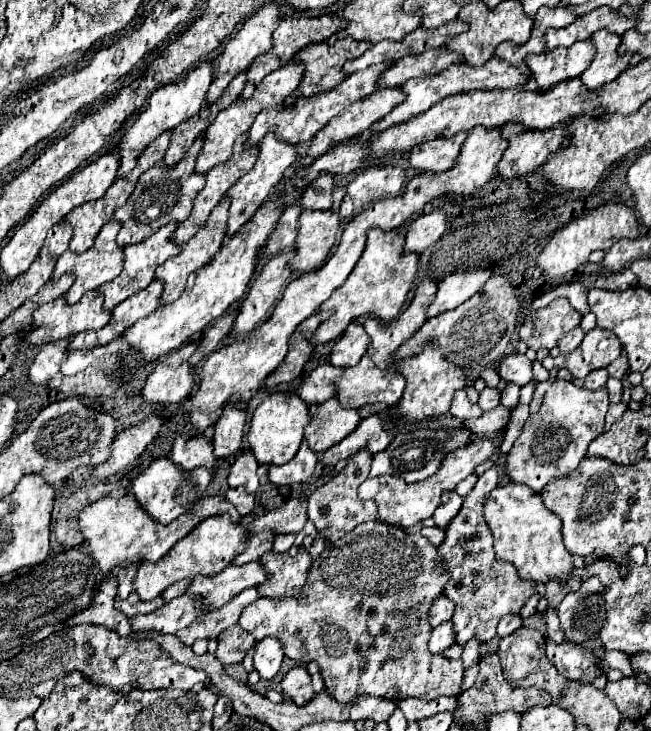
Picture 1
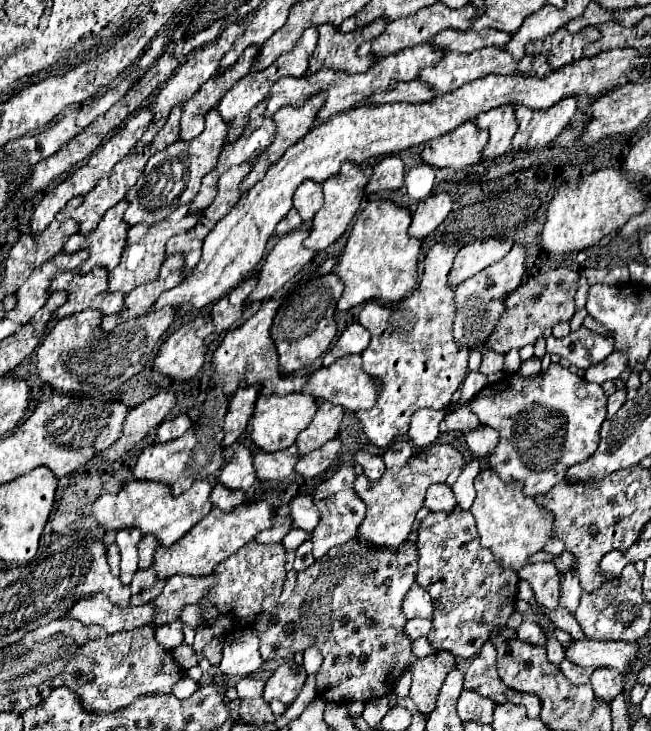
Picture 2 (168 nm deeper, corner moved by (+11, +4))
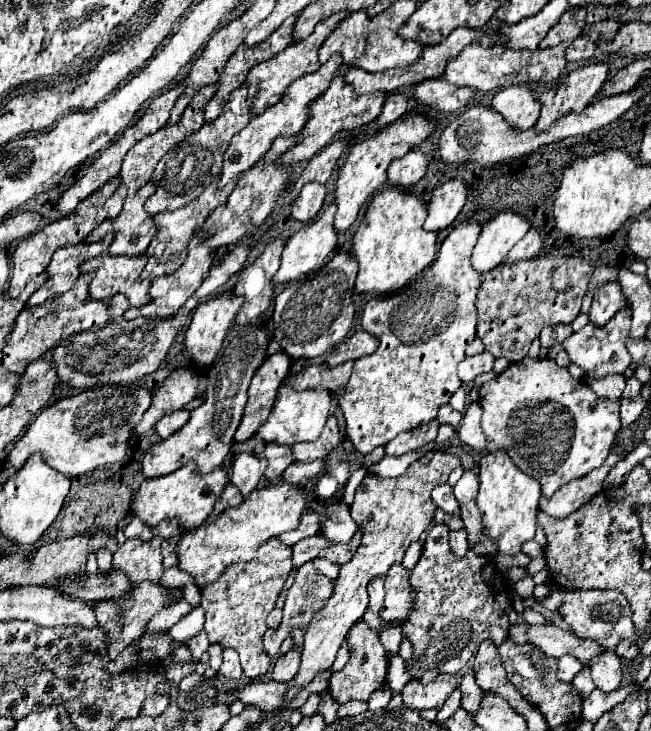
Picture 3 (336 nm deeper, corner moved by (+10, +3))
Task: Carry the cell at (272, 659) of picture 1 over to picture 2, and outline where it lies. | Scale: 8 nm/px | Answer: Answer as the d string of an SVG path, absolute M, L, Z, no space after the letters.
M240 629L230 633L224 639L224 651L222 651L222 663L218 669L224 675L236 675L236 677L248 677L260 673L262 657L258 651L258 635L256 629Z

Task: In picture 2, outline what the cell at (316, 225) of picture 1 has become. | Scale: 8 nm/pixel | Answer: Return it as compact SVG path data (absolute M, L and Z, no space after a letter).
M344 161L336 177L328 177L328 181L322 183L324 203L320 211L314 215L310 237L304 241L312 251L324 251L328 245L332 245L348 227L352 221L362 197L364 197L364 187L368 179L372 177L372 165L356 165L352 161Z

